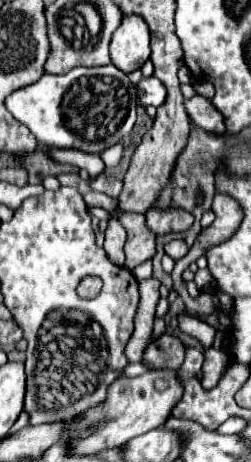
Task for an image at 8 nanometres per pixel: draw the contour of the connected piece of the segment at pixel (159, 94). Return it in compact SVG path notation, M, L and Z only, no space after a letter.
M144 78L140 84L138 84L138 96L140 96L140 102L142 106L162 106L164 100L166 100L166 88L164 84L158 80L158 78Z

